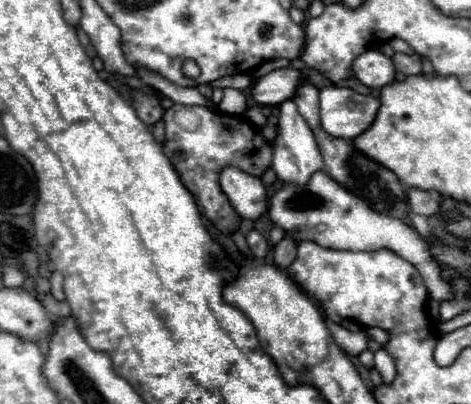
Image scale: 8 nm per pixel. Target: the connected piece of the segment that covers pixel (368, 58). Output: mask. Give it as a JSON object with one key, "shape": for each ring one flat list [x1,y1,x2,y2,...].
{"shape":[[368,48,352,62,352,74,368,88,382,88,394,80,394,64,380,50]]}

